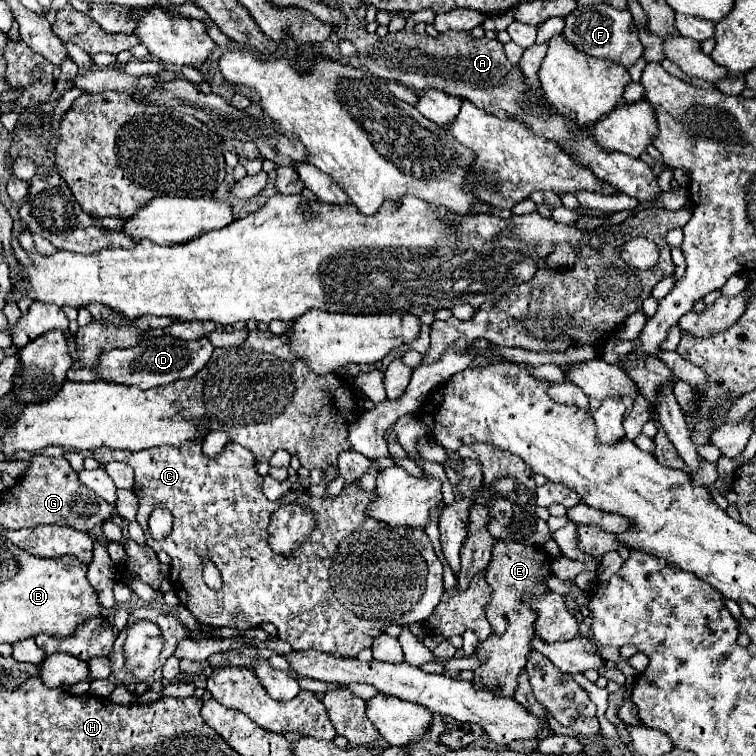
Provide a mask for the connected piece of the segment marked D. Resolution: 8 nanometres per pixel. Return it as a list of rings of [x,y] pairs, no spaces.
[[[163,334],[151,340],[145,340],[133,348],[105,352],[99,358],[97,372],[107,382],[117,382],[117,384],[149,390],[149,388],[157,388],[181,378],[195,376],[195,372],[199,372],[199,368],[203,368],[203,364],[207,364],[209,358],[211,358],[211,342],[207,338],[187,342],[187,340],[179,340],[175,336]]]

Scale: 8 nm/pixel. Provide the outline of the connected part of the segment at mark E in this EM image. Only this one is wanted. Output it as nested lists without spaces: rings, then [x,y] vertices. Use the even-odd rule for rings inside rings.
[[[497,542],[491,552],[491,564],[487,568],[487,584],[493,590],[491,602],[485,608],[485,618],[489,620],[493,634],[479,642],[475,656],[481,660],[481,666],[473,670],[473,688],[491,690],[495,696],[511,698],[517,688],[517,674],[527,662],[527,654],[531,650],[529,640],[535,636],[535,614],[523,602],[523,594],[543,594],[547,586],[543,578],[551,574],[551,558],[537,546],[523,546],[519,542]]]

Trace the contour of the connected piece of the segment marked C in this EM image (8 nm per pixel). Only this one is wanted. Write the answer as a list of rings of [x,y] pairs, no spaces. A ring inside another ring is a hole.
[[[203,436],[195,438],[195,440],[187,440],[183,442],[181,446],[157,446],[157,448],[147,448],[147,450],[139,450],[139,452],[129,452],[129,450],[113,450],[113,448],[97,448],[93,452],[93,458],[99,462],[99,464],[107,464],[109,458],[121,458],[121,462],[129,464],[133,470],[135,470],[135,496],[139,498],[139,510],[137,510],[137,522],[141,524],[143,532],[145,532],[145,538],[147,538],[147,544],[155,550],[155,552],[167,552],[173,560],[173,574],[171,576],[171,582],[173,582],[173,588],[175,588],[175,594],[177,598],[181,600],[183,606],[187,606],[191,610],[191,614],[203,622],[203,624],[209,624],[213,628],[231,628],[231,630],[253,630],[265,622],[273,622],[279,630],[279,638],[283,642],[289,642],[293,650],[321,650],[321,652],[329,652],[329,654],[343,654],[343,656],[357,656],[363,648],[371,648],[371,642],[385,632],[385,628],[389,624],[413,624],[413,622],[425,622],[427,616],[431,616],[431,612],[437,608],[439,604],[439,598],[443,594],[443,564],[437,562],[437,554],[433,550],[433,544],[429,540],[429,536],[425,534],[425,530],[421,528],[391,528],[389,524],[383,524],[371,516],[367,516],[367,508],[371,506],[371,500],[375,500],[375,492],[365,492],[357,482],[353,484],[347,484],[339,496],[323,496],[323,498],[317,498],[317,496],[311,496],[309,492],[285,492],[279,500],[267,500],[263,490],[261,490],[261,482],[263,478],[259,476],[257,472],[257,460],[251,452],[247,452],[247,448],[239,446],[239,444],[225,444],[223,446],[223,452],[219,452],[215,458],[209,458],[203,454],[201,450],[201,444],[203,442]],[[287,502],[303,502],[303,504],[309,504],[313,510],[315,510],[315,518],[317,518],[317,526],[311,534],[311,540],[305,542],[305,550],[297,552],[295,556],[277,556],[269,546],[267,546],[267,524],[269,524],[269,516],[271,512],[281,506],[281,504],[287,504]],[[155,508],[167,508],[171,514],[173,514],[173,532],[165,538],[165,540],[153,540],[151,534],[149,534],[149,528],[147,528],[147,518],[151,514],[151,510]],[[203,560],[211,560],[219,572],[221,572],[221,578],[223,578],[223,588],[221,590],[209,590],[207,584],[203,582]]]

